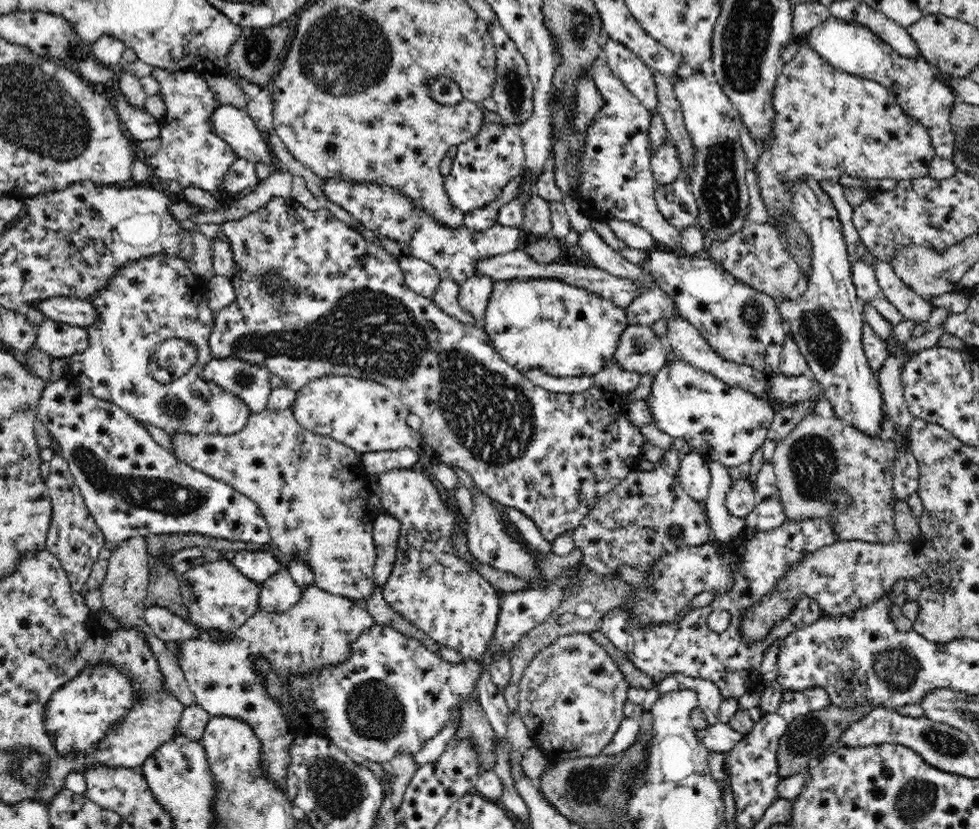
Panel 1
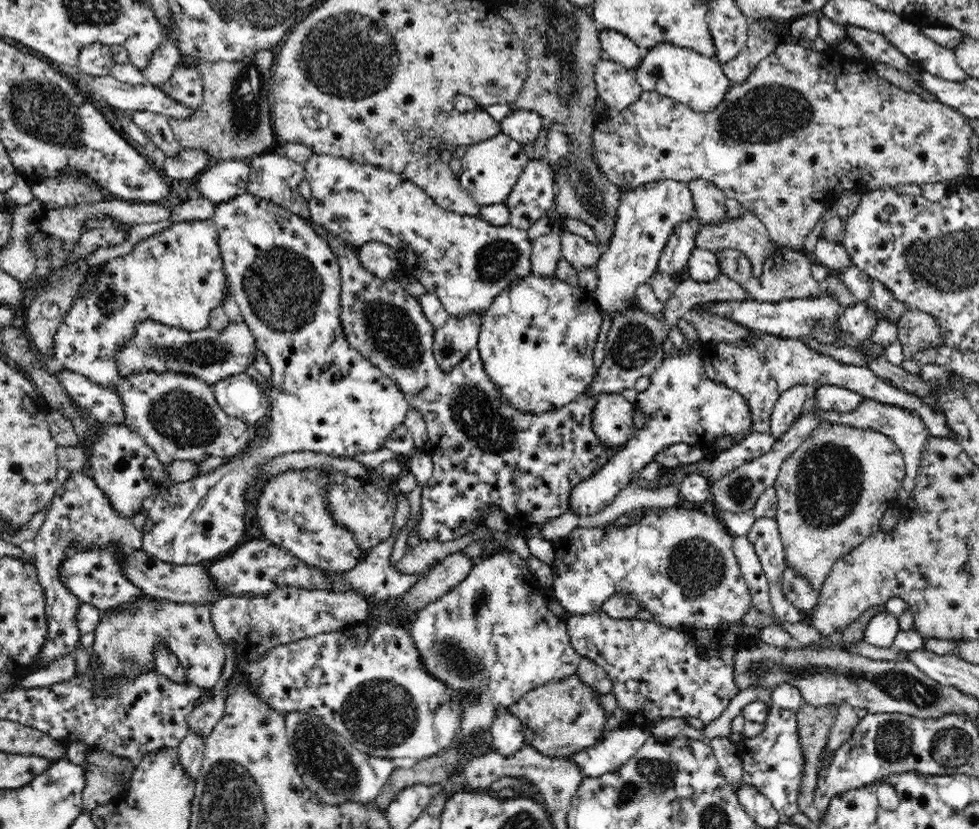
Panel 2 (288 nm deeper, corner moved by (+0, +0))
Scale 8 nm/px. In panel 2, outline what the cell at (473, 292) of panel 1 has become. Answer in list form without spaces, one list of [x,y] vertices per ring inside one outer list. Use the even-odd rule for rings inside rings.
[[[470,314],[464,318],[450,316],[448,322],[434,334],[434,356],[438,368],[448,374],[460,362],[464,362],[470,350],[478,348],[482,320],[480,314]]]

